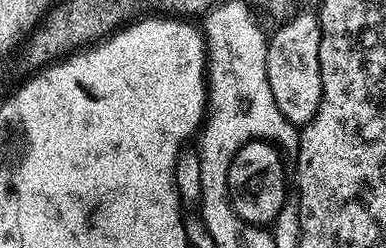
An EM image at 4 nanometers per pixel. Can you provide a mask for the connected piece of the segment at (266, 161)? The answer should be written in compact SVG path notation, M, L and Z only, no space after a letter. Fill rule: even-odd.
M245 142L231 155L226 166L228 202L232 211L244 222L267 227L275 222L290 186L284 183L284 162L281 151L271 142ZM281 158L281 159L280 159Z

